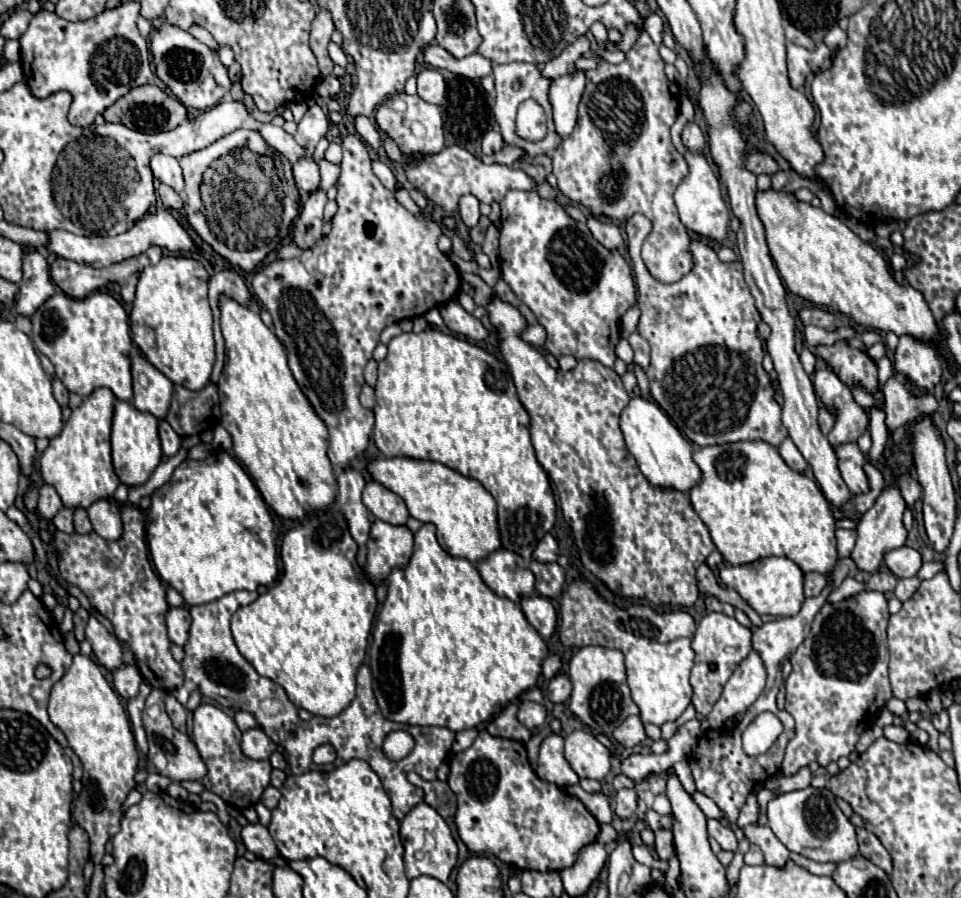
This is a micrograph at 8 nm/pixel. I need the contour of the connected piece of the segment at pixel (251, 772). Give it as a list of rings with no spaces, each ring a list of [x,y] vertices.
[[[211,703],[199,705],[193,711],[193,741],[209,769],[209,773],[203,777],[205,789],[213,791],[227,805],[231,805],[239,811],[247,809],[259,801],[265,787],[269,787],[269,775],[271,775],[273,767],[269,761],[253,761],[241,753],[241,749],[239,749],[241,731],[237,729],[233,717],[229,717],[223,709],[219,709]]]

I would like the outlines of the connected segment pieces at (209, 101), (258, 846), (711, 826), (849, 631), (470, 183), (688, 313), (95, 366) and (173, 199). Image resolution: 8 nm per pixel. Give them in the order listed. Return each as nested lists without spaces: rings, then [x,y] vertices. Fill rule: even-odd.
[[[163,23],[159,29],[151,33],[151,55],[155,63],[157,77],[173,91],[173,95],[185,105],[193,109],[207,109],[217,105],[231,89],[231,81],[227,77],[227,69],[219,61],[217,51],[211,51],[207,45],[197,41],[187,31]]]
[[[249,823],[247,827],[243,827],[241,837],[243,837],[245,847],[247,847],[251,853],[255,853],[257,857],[275,859],[275,857],[279,855],[273,837],[269,835],[267,827],[263,827],[261,823],[257,823],[257,825],[251,825],[251,823]]]
[[[707,819],[707,833],[721,845],[721,849],[727,849],[727,851],[735,851],[737,849],[735,833],[727,825],[723,825],[721,821]]]
[[[861,591],[839,603],[825,603],[811,623],[811,631],[791,657],[791,675],[785,681],[785,709],[795,719],[795,737],[787,743],[781,771],[785,775],[797,773],[801,767],[817,761],[827,767],[839,757],[855,751],[861,733],[875,721],[877,713],[891,699],[891,685],[887,677],[889,649],[887,649],[887,599],[879,591]]]
[[[457,145],[445,147],[437,155],[429,155],[425,159],[417,161],[417,165],[403,165],[403,167],[405,167],[407,179],[413,183],[413,187],[421,189],[445,213],[455,213],[459,197],[467,195],[467,193],[475,195],[479,201],[489,203],[489,205],[495,203],[495,201],[501,201],[509,189],[537,191],[543,199],[549,199],[549,201],[557,201],[557,197],[559,197],[559,189],[551,187],[547,181],[537,183],[525,171],[511,169],[507,165],[495,165],[495,163],[493,165],[485,165],[481,159],[475,159],[467,149],[461,149]]]
[[[637,213],[627,221],[627,247],[641,309],[637,331],[651,347],[647,377],[653,399],[695,445],[761,439],[779,447],[787,429],[781,423],[781,405],[775,401],[771,379],[761,367],[765,355],[757,337],[761,315],[743,279],[741,261],[723,263],[709,245],[693,241],[695,269],[681,281],[663,285],[651,277],[641,259],[641,245],[649,233],[651,223],[643,215]]]
[[[97,291],[83,299],[55,293],[31,315],[31,325],[35,349],[49,357],[57,377],[71,393],[87,397],[99,387],[109,387],[121,401],[133,397],[129,317],[121,303],[109,293]]]
[[[159,185],[159,187],[157,187],[157,193],[159,193],[159,197],[161,197],[161,201],[163,201],[163,205],[165,205],[167,209],[175,209],[175,211],[181,211],[181,209],[183,209],[181,197],[179,197],[171,187]]]

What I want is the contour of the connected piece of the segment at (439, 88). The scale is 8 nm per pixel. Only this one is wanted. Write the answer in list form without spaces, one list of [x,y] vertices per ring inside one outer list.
[[[423,69],[417,75],[417,95],[427,103],[441,103],[445,99],[445,81],[439,71]]]

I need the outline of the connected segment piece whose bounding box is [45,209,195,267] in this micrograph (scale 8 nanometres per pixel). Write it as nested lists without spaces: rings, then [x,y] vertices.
[[[159,209],[157,213],[147,215],[145,219],[137,221],[133,229],[117,237],[79,237],[79,235],[73,235],[69,231],[59,231],[59,229],[49,231],[47,235],[49,235],[49,241],[45,243],[45,249],[49,253],[55,253],[57,257],[63,257],[81,265],[91,265],[91,267],[107,267],[111,263],[129,259],[133,255],[139,255],[147,247],[151,247],[151,243],[169,251],[191,251],[195,247],[189,233],[173,219],[173,215],[167,209]]]

